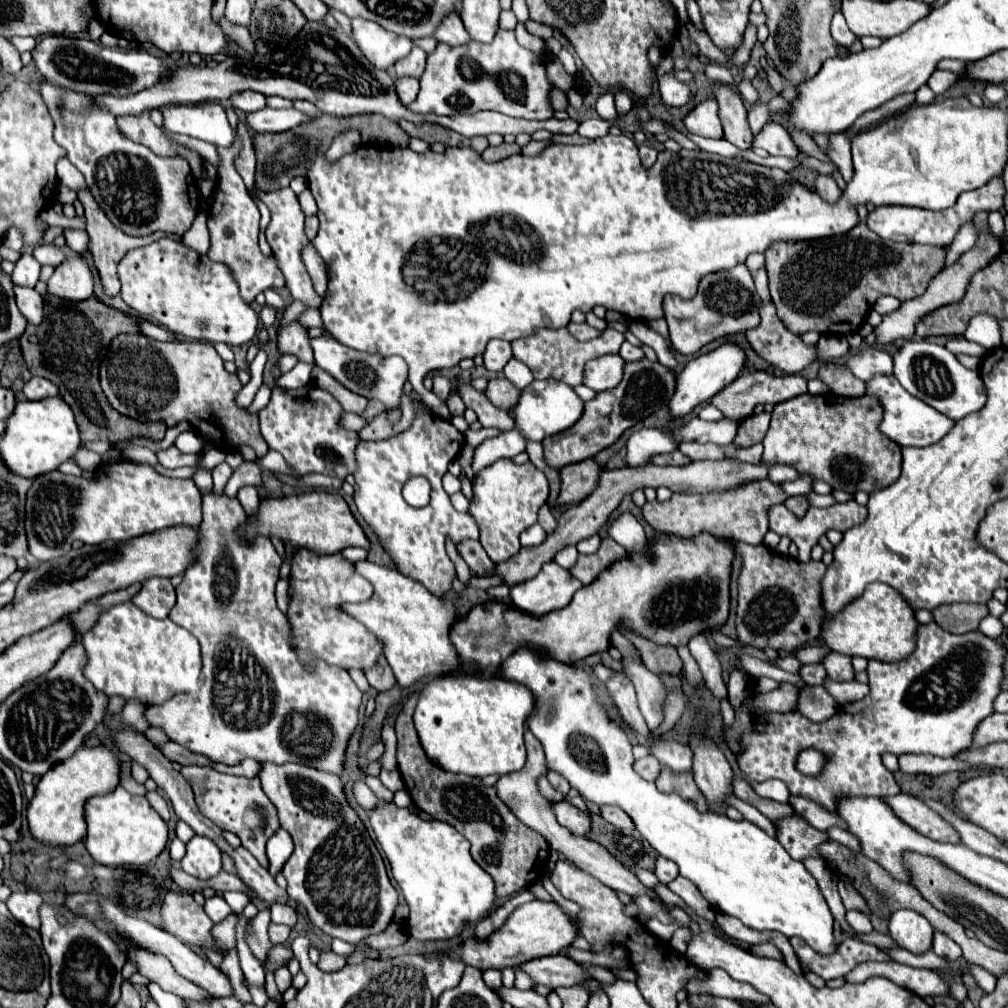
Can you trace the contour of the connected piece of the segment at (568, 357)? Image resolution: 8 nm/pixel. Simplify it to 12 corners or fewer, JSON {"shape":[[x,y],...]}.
{"shape":[[567,329],[511,341],[535,379],[583,383],[585,363],[617,353],[623,333],[577,341]]}

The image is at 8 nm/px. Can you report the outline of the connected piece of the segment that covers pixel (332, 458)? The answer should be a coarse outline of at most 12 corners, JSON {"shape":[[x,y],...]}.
{"shape":[[317,385],[273,387],[261,435],[297,477],[345,481],[357,431]]}

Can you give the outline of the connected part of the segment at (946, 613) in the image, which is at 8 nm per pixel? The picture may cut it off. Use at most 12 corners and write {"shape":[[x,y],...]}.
{"shape":[[981,603],[941,605],[937,625],[949,633],[975,631],[989,615]]}

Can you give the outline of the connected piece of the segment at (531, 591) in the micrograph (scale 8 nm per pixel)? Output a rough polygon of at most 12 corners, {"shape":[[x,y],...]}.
{"shape":[[555,561],[511,587],[513,603],[545,615],[571,603],[579,581]]}

